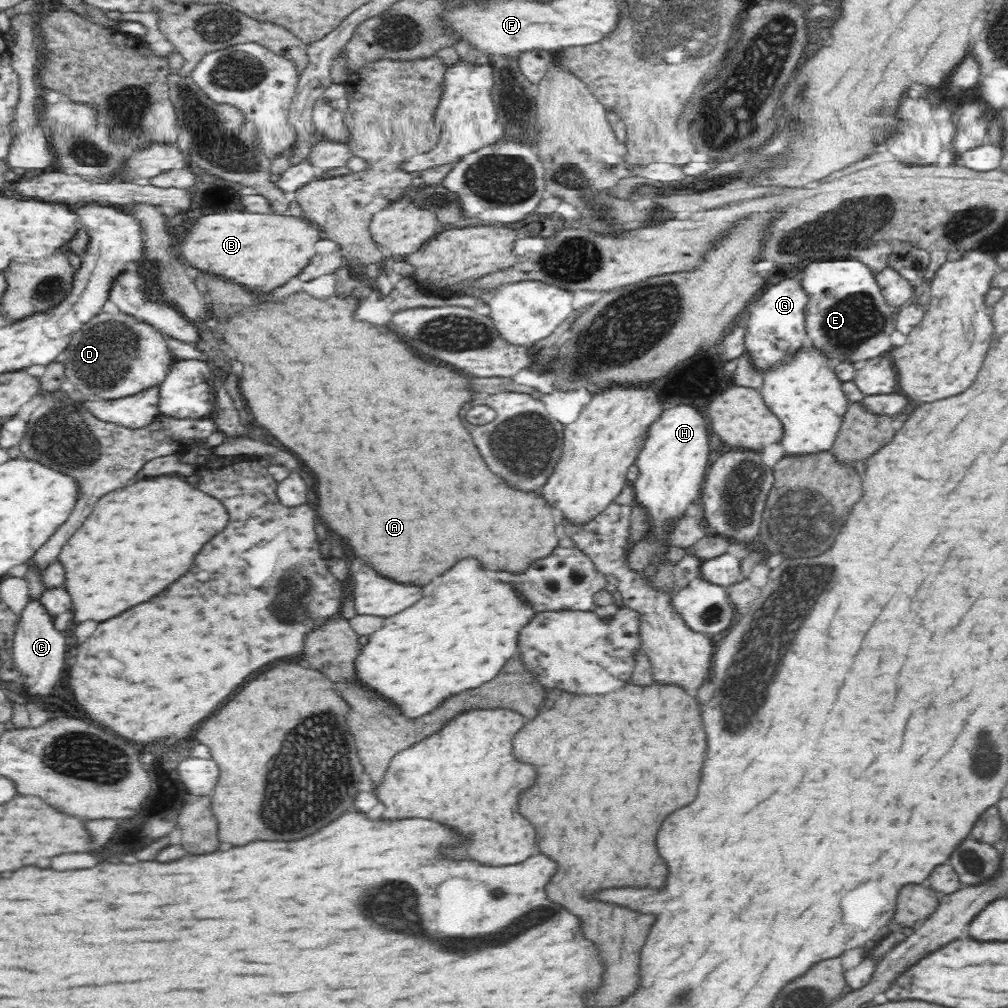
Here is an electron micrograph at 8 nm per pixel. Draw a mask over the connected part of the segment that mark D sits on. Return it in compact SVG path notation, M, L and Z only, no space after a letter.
M119 311L118 314L110 314L110 312L97 314L73 336L68 348L60 353L56 360L64 364L65 378L70 380L76 390L82 392L84 399L116 400L116 398L134 396L148 390L148 387L156 383L160 384L176 359L168 349L166 338L160 331L150 324L141 322L135 316Z

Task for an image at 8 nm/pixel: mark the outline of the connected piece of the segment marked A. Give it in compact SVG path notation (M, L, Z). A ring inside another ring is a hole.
M198 270L194 284L196 286L200 284L204 288L202 297L205 297L205 306L207 306L208 321L205 325L208 326L208 332L212 336L218 336L218 328L224 328L224 332L220 334L222 342L230 346L234 354L238 354L236 360L244 366L244 372L240 374L240 394L244 402L248 404L250 414L260 426L264 426L276 440L280 440L284 446L296 452L316 472L316 478L318 478L316 494L318 494L318 500L322 502L318 504L320 508L318 512L322 514L322 518L328 522L332 530L342 534L352 544L352 548L362 560L376 564L380 572L388 572L388 576L396 576L396 580L416 580L416 584L426 584L436 574L446 572L452 564L456 564L460 556L480 556L480 560L484 560L488 568L496 568L496 570L498 568L524 570L526 568L524 564L528 564L532 558L546 556L558 544L554 529L554 516L544 496L536 491L522 492L520 488L510 486L504 478L500 478L498 474L490 472L490 468L486 468L482 454L474 446L472 436L468 428L462 424L460 414L458 414L460 408L466 402L470 402L474 396L470 388L472 380L460 374L460 368L452 368L452 364L440 364L440 360L428 360L428 356L424 356L422 352L414 352L402 340L392 320L384 320L384 324L372 324L372 320L364 320L364 316L360 316L360 298L354 298L354 296L344 298L328 296L320 300L316 296L308 296L306 292L294 292L266 306L265 292L253 292L235 280L217 276L212 272Z

